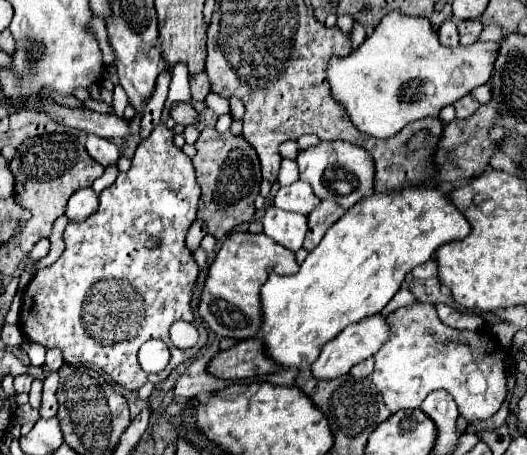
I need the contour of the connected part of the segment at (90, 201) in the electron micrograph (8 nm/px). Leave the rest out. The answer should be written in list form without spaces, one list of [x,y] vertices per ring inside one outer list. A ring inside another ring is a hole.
[[[89,187],[89,189],[79,189],[75,195],[71,195],[69,205],[67,205],[67,217],[71,221],[81,221],[99,207],[99,195]]]

